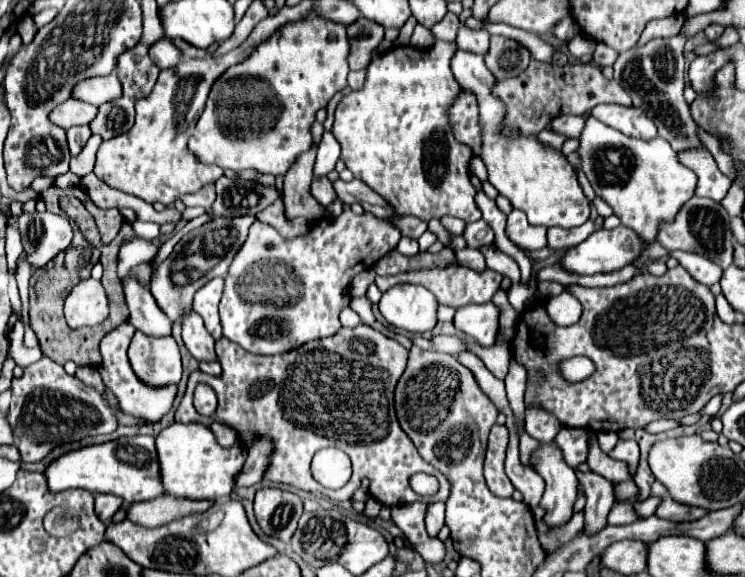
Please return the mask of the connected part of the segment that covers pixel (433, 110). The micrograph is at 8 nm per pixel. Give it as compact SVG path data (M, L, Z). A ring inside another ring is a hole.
M435 41L429 49L417 47L393 47L391 51L377 55L373 67L367 69L365 87L357 93L349 93L341 99L335 111L333 135L341 143L341 161L353 173L363 179L373 191L383 195L399 215L415 215L423 221L441 219L443 215L459 217L465 223L479 221L481 211L475 205L475 189L469 183L469 159L473 157L467 147L457 143L447 123L447 107L451 99L459 95L461 87L451 75L451 55L455 43Z

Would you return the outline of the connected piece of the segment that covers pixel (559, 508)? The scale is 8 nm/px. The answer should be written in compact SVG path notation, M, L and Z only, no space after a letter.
M541 443L533 451L529 465L547 483L547 493L541 501L543 509L547 509L547 515L543 521L551 527L565 525L573 515L573 503L575 503L577 485L579 485L573 467L565 463L563 453L555 443Z

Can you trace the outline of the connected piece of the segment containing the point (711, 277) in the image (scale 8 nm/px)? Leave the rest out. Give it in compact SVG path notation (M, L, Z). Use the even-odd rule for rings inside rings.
M669 251L667 253L669 257L675 257L687 271L689 275L703 283L703 285L713 285L713 283L719 283L721 275L723 275L723 269L715 263L711 263L711 259L699 255L699 253L687 253L687 251Z

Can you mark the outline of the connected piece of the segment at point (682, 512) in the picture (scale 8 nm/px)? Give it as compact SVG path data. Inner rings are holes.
M665 497L655 515L661 517L661 519L669 519L669 521L681 523L681 521L697 521L697 519L705 517L707 513L709 513L707 509L691 507L691 505L681 505L681 503L673 501L671 497Z

